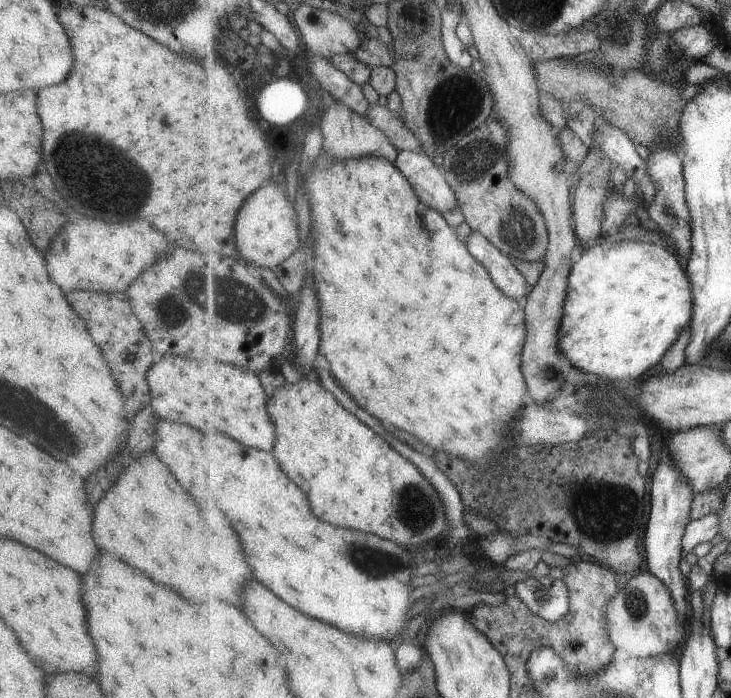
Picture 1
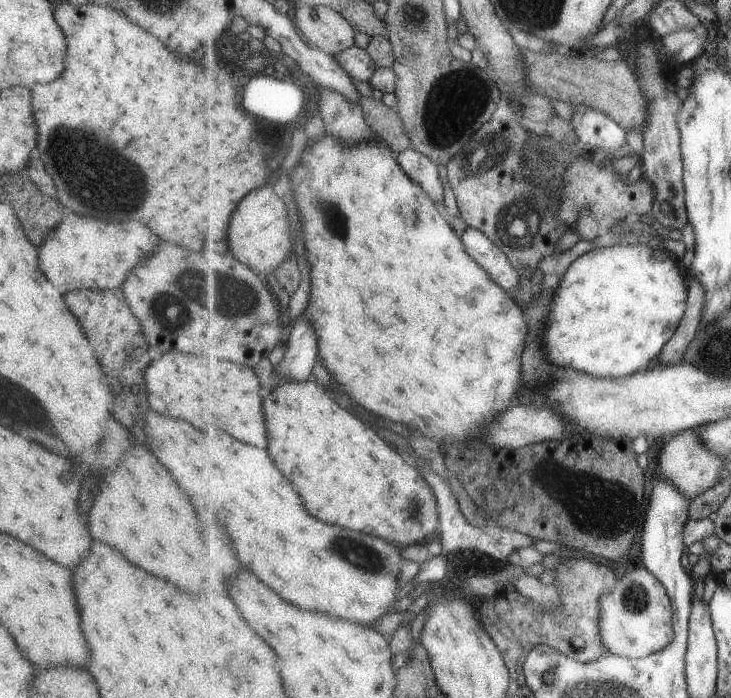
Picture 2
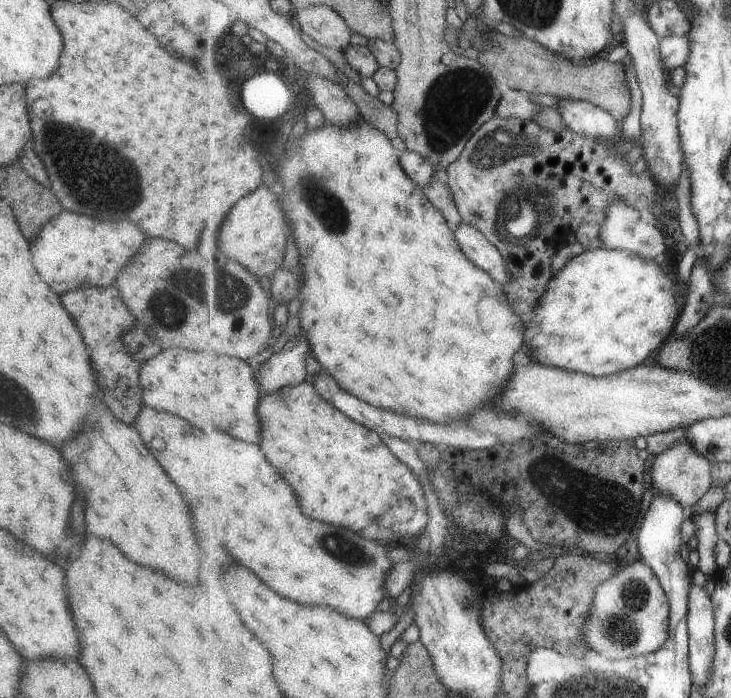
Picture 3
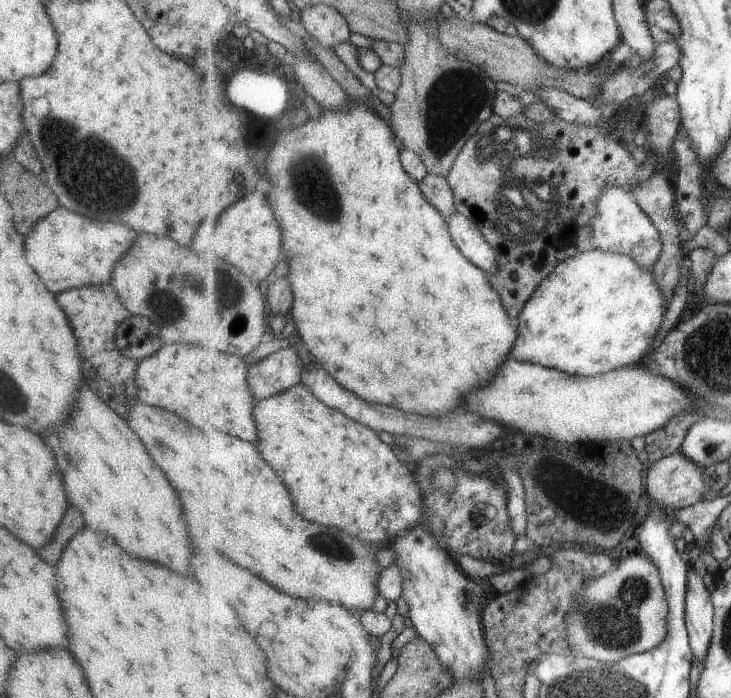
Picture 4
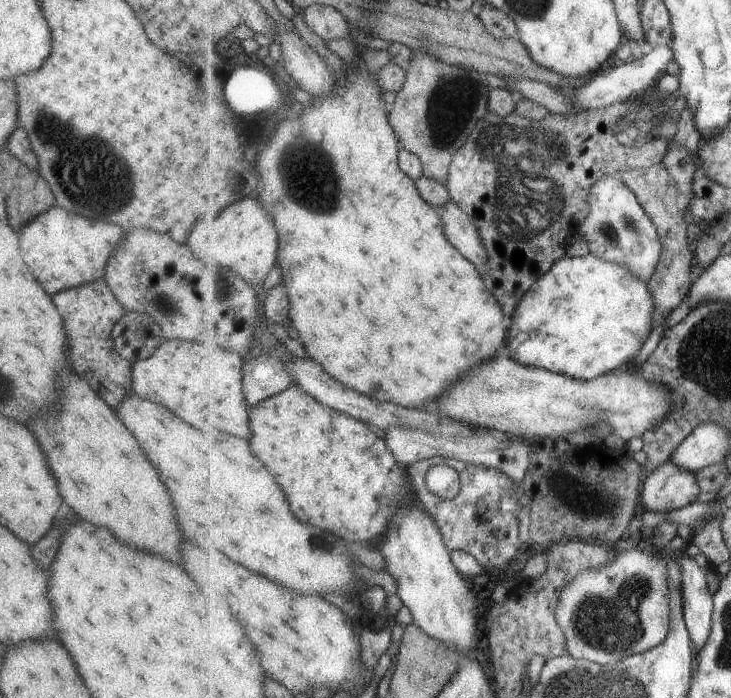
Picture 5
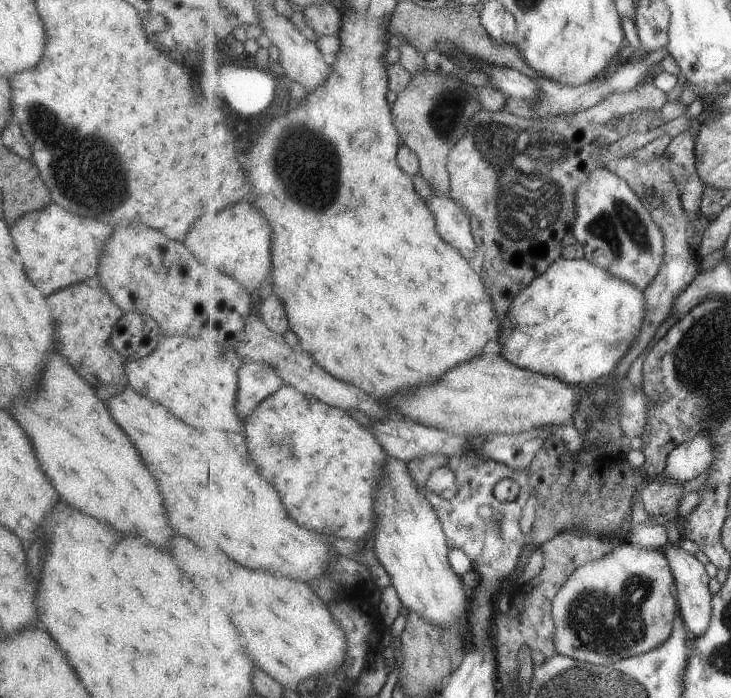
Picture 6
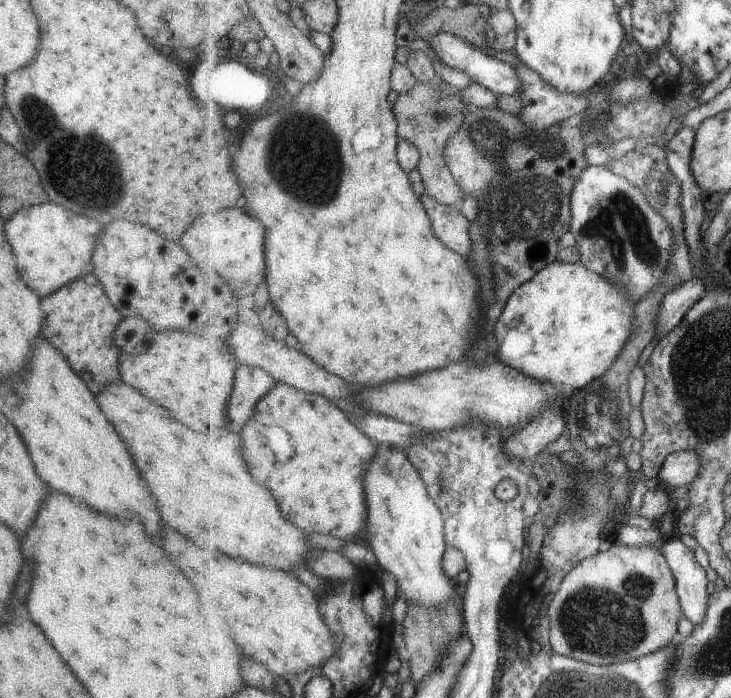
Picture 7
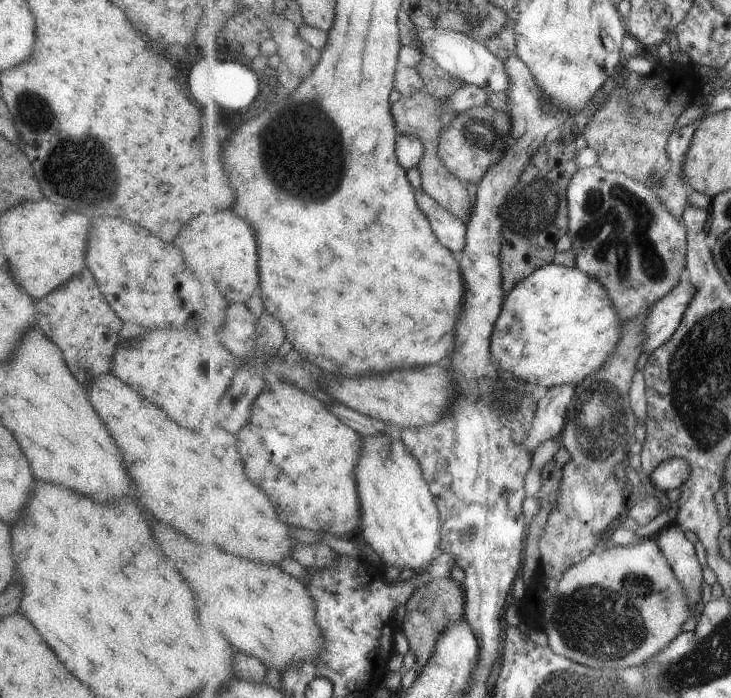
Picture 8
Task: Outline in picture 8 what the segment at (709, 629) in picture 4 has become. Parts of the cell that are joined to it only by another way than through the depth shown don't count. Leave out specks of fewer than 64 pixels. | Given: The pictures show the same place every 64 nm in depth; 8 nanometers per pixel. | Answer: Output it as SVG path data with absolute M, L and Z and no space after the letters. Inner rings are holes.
M671 521L653 538L668 558L677 578L685 586L685 594L689 596L689 606L693 606L693 614L695 614L697 604L701 602L701 588L705 578L695 546L687 540L685 532L680 525Z

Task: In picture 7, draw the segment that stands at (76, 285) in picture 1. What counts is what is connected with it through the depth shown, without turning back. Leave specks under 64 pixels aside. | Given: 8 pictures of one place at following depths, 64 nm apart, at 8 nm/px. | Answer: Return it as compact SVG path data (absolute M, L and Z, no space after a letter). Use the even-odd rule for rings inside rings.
M49 200L37 206L19 208L19 212L5 222L5 238L17 258L17 272L37 296L51 294L53 290L65 286L65 282L83 278L93 270L90 258L99 232L101 224L95 220L75 214Z

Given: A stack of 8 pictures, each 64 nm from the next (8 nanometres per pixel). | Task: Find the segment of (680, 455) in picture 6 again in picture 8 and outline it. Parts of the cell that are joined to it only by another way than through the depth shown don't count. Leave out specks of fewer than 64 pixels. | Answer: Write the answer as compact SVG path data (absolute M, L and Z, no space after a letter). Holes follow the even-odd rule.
M669 458L658 465L650 474L650 480L655 489L669 492L687 482L691 476L691 464L685 458Z

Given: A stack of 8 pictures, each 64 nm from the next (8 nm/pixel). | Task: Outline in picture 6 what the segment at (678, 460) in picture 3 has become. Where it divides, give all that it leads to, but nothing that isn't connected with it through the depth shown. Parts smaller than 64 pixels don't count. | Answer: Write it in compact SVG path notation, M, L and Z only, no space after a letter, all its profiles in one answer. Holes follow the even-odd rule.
M664 472L655 476L641 491L644 510L651 517L664 517L669 512L676 512L686 494L683 483L671 476L665 476Z

